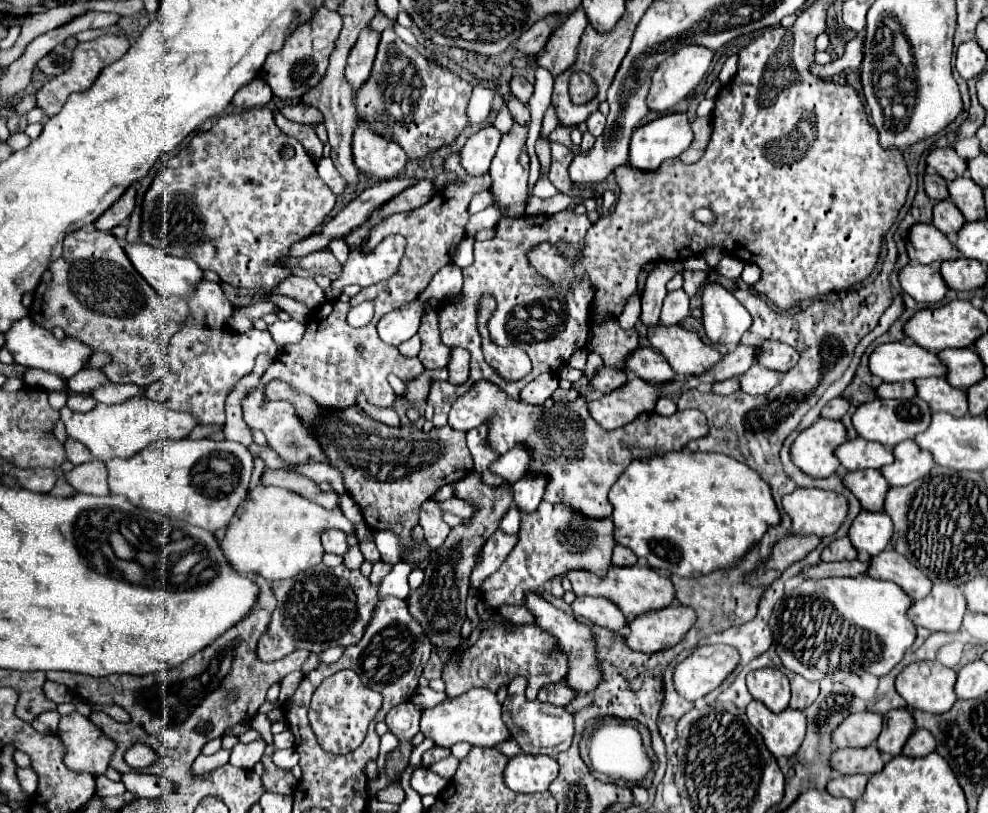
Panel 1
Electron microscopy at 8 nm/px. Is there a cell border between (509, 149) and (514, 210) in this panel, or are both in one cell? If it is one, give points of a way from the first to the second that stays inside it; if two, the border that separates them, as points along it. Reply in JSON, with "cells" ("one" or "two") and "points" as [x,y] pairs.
{"cells":"one","points":[[515,208]]}

